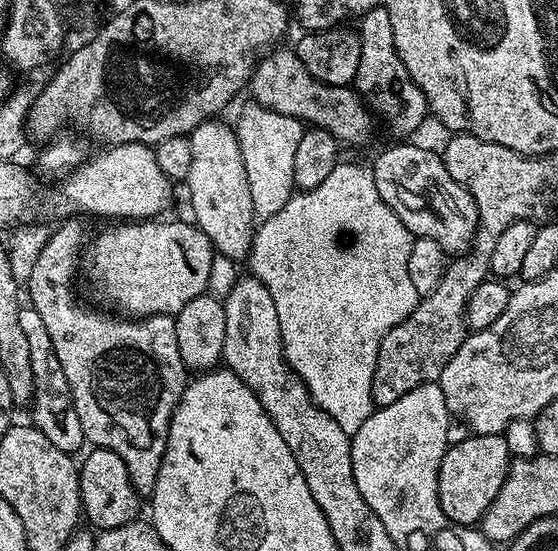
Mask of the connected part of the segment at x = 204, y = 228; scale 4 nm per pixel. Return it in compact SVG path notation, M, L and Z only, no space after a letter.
M220 121L204 122L188 136L190 153L194 156L186 180L188 199L192 202L191 218L200 231L206 233L219 254L221 251L228 259L244 261L252 251L254 220L257 216L251 203L246 164L236 132L231 126L216 122Z

